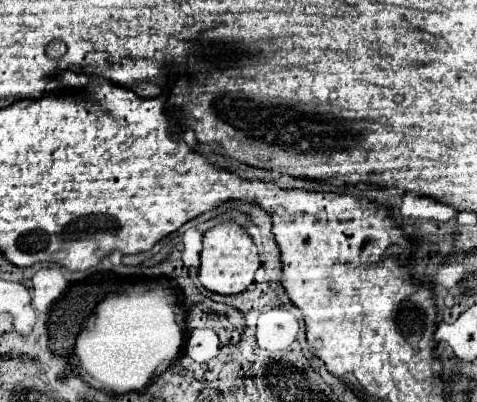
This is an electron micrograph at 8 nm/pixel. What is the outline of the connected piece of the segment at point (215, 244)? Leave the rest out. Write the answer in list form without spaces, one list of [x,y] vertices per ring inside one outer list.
[[[234,221],[220,223],[204,233],[204,249],[200,253],[198,279],[208,291],[222,293],[222,295],[242,293],[254,281],[254,273],[258,267],[260,267],[260,257],[258,257],[256,243],[248,235],[248,231],[238,223]]]

